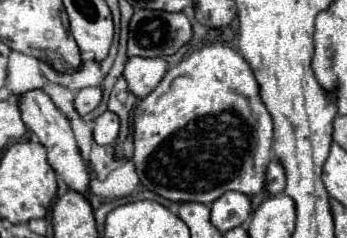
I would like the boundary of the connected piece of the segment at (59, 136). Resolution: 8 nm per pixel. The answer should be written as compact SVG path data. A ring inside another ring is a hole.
M31 90L29 94L25 94L25 98L19 100L21 102L21 116L23 122L27 124L27 128L39 138L39 142L45 146L47 150L47 160L51 164L51 168L57 172L57 176L75 192L85 194L89 190L89 182L91 182L91 168L89 164L83 160L71 124L67 120L67 116L63 112L59 112L59 108L53 104L53 100L43 92L43 90Z

